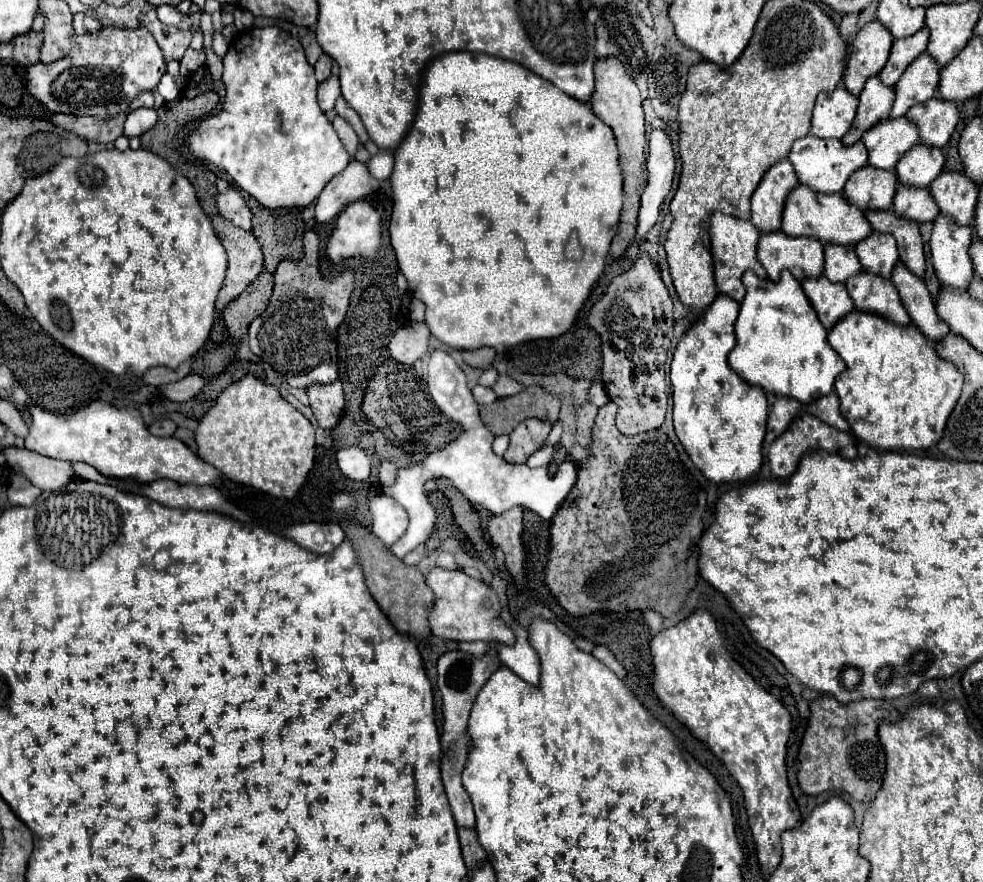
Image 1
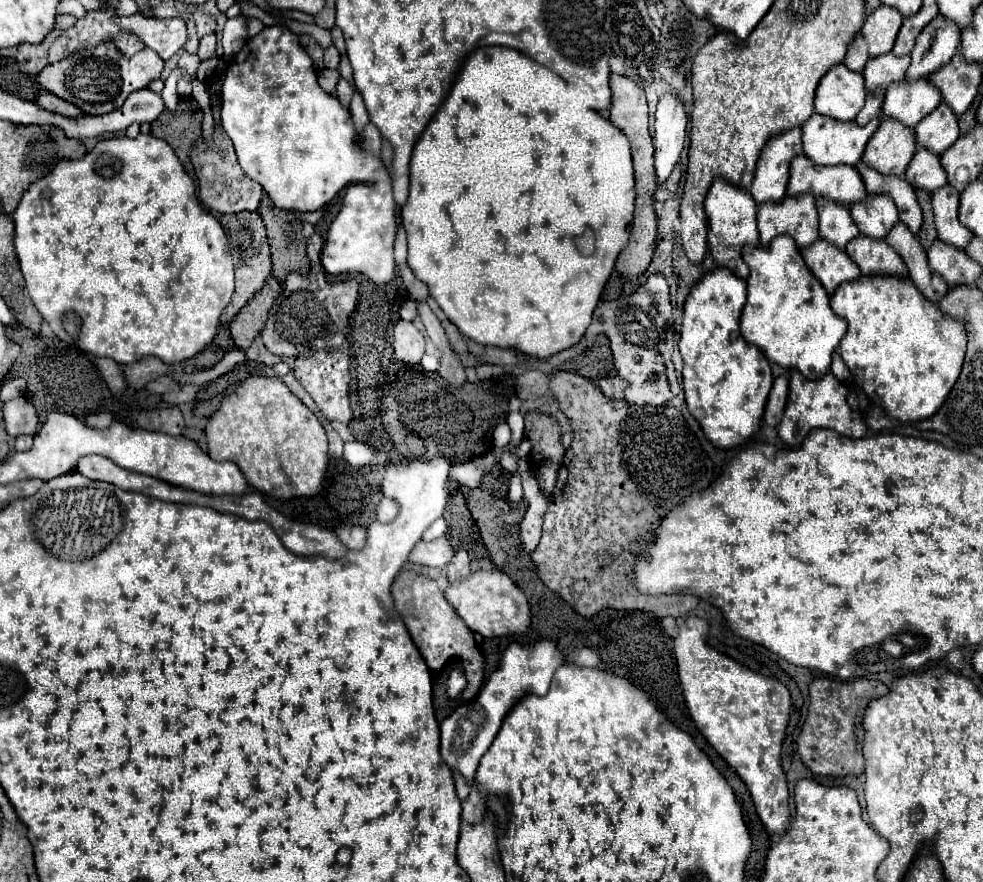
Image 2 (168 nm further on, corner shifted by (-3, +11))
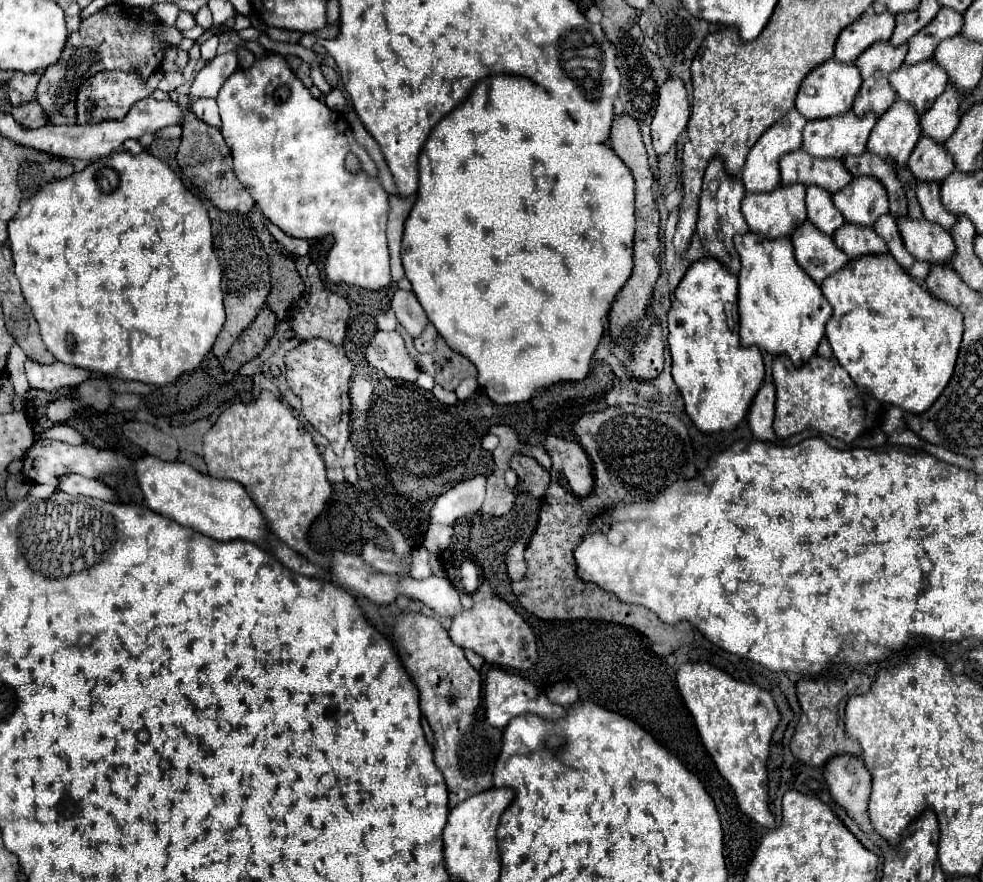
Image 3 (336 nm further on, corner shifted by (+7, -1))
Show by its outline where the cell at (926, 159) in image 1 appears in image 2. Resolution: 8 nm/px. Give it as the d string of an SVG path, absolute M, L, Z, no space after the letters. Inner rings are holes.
M943 105L927 115L913 131L917 147L923 147L935 155L943 155L959 139L957 117L949 109L943 109Z

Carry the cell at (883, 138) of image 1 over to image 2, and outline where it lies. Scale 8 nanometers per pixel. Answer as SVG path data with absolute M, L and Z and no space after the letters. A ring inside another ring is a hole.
M915 81L915 85L891 85L885 93L885 103L879 119L895 119L907 129L913 129L939 105L939 93L927 85L927 81Z

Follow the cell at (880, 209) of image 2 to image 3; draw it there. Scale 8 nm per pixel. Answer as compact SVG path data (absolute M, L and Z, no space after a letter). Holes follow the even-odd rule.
M857 177L839 191L833 193L833 203L849 223L875 225L877 217L889 213L885 187L875 177Z

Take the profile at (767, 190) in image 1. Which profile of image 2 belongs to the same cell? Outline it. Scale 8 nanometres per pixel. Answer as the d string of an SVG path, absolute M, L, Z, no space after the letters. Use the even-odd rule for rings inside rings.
M799 129L781 133L765 145L757 161L755 179L751 185L751 197L757 205L779 203L785 199L789 183L789 165L799 153L803 153Z

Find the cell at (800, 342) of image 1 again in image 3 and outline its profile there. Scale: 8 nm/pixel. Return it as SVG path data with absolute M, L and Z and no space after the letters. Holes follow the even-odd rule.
M747 231L745 235L735 235L733 241L741 257L737 305L743 345L757 345L773 355L783 353L797 367L807 363L825 335L831 305L823 297L819 285L797 263L791 237L777 237L777 241L769 241L759 233Z

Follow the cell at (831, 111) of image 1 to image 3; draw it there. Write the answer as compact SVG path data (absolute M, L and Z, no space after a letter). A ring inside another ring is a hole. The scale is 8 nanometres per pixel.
M829 59L805 75L801 81L801 87L797 91L795 107L799 113L807 119L825 119L825 117L835 117L841 113L847 113L853 107L855 95L861 87L861 73L855 63L839 63L835 59Z

